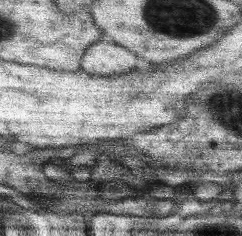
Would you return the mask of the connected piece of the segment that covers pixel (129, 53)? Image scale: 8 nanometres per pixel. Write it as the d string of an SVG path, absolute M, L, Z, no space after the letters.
M103 39L88 49L82 65L93 75L119 76L137 69L139 54L117 42Z

